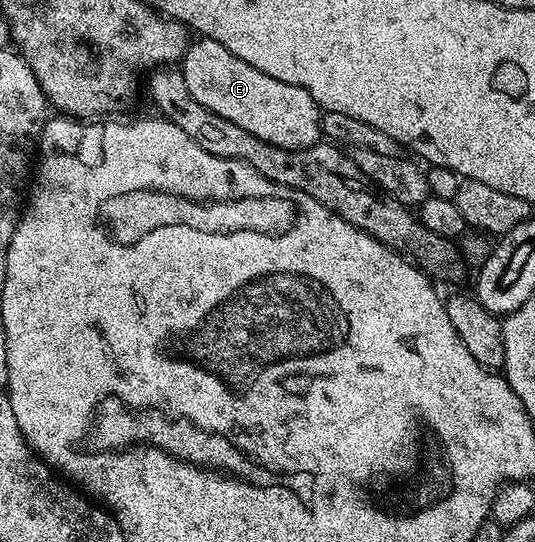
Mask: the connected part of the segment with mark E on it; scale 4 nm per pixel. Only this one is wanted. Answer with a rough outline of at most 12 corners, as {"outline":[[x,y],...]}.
{"outline":[[220,42],[180,67],[212,114],[288,150],[323,139],[308,90],[268,78]]}

